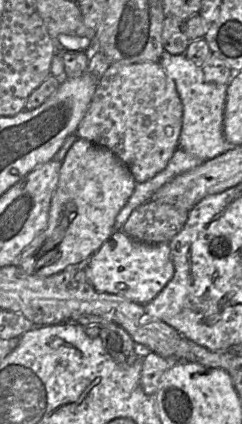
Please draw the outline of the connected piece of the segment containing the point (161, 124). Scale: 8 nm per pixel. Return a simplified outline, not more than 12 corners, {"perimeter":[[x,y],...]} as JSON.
{"perimeter":[[113,62],[76,135],[135,181],[178,149],[183,105],[159,62]]}

